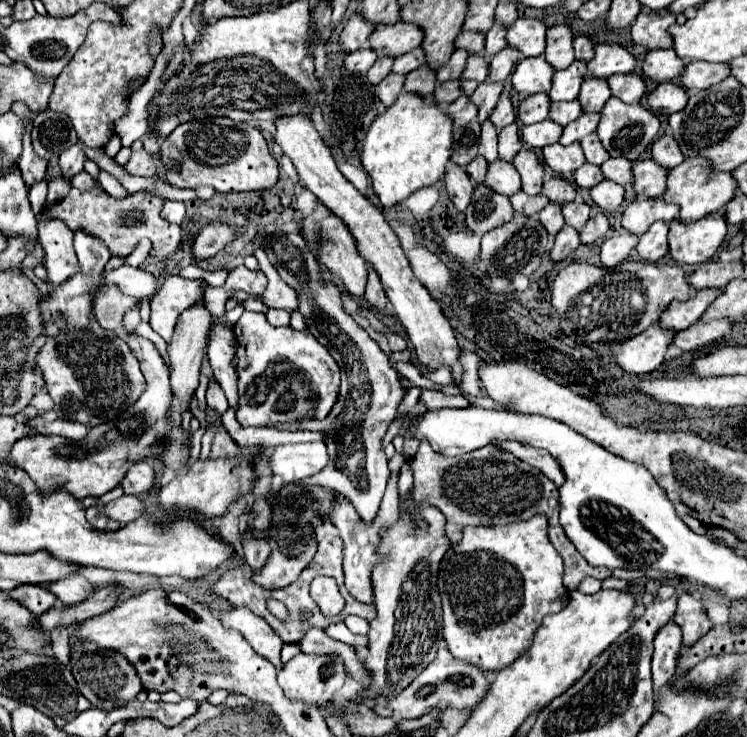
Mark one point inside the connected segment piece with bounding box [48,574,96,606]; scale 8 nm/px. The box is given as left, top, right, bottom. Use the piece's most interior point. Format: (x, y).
(75, 588)

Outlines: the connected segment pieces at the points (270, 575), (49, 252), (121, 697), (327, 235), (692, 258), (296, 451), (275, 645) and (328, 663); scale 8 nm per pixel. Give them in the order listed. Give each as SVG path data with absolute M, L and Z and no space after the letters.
M312 534L312 540L308 542L308 550L304 550L300 556L296 558L288 558L286 556L286 548L276 546L274 544L274 550L270 554L270 560L268 564L256 572L252 576L252 580L266 588L266 590L276 590L276 588L284 588L288 584L292 584L300 572L308 566L308 562L314 558L314 552L316 552L316 536Z
M60 220L52 222L38 222L38 234L40 244L46 252L46 270L52 286L58 286L60 282L66 282L80 270L80 264L76 262L76 252L72 244L72 230L68 230Z
M92 644L76 646L70 650L70 670L76 678L76 684L80 686L80 692L92 702L92 706L102 710L112 710L114 706L122 706L134 700L142 690L136 668L122 654L116 654L116 650L98 650Z
M318 202L318 208L306 216L302 220L304 224L304 234L306 236L320 236L322 238L322 244L320 244L320 256L318 256L318 262L322 266L326 266L330 272L338 274L340 280L342 280L342 286L346 288L346 292L354 298L362 298L364 296L364 288L366 288L366 280L368 280L368 266L364 264L364 258L358 254L356 250L356 244L354 244L354 238L350 234L348 228L344 228L344 222L340 222L340 218L332 216L320 202Z
M708 214L692 224L672 220L668 226L668 254L678 264L708 262L726 236L726 218L722 214Z
M324 440L276 446L268 464L274 476L282 476L284 482L298 482L318 474L328 464L328 450Z
M232 608L230 612L220 612L218 614L220 622L226 628L238 630L248 644L256 650L256 654L268 658L274 666L282 666L280 662L280 650L282 650L282 640L280 636L264 622L264 618L258 618L252 614L248 608Z
M298 654L278 670L278 682L284 688L284 694L292 700L302 700L312 706L332 700L340 692L344 678L344 664L340 658L328 658L328 654Z

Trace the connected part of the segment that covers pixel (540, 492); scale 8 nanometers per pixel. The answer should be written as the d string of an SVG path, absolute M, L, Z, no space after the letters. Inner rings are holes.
M428 442L420 444L416 456L410 460L414 472L414 498L416 502L430 502L446 516L446 536L452 544L458 542L462 530L470 524L476 526L504 526L520 520L528 520L534 514L544 514L548 518L548 534L556 536L556 550L564 560L564 586L566 590L576 590L580 580L588 574L596 580L606 580L612 576L608 568L594 568L580 556L580 552L568 542L560 522L558 522L558 488L540 470L528 466L516 456L500 448L480 448L478 452L468 452L456 458L444 458L436 454Z

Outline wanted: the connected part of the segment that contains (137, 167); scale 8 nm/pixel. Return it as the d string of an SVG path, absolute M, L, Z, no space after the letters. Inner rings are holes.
M144 148L138 152L132 152L132 160L128 160L128 164L124 166L124 170L130 176L154 176L156 174L156 164L160 160L152 158Z

